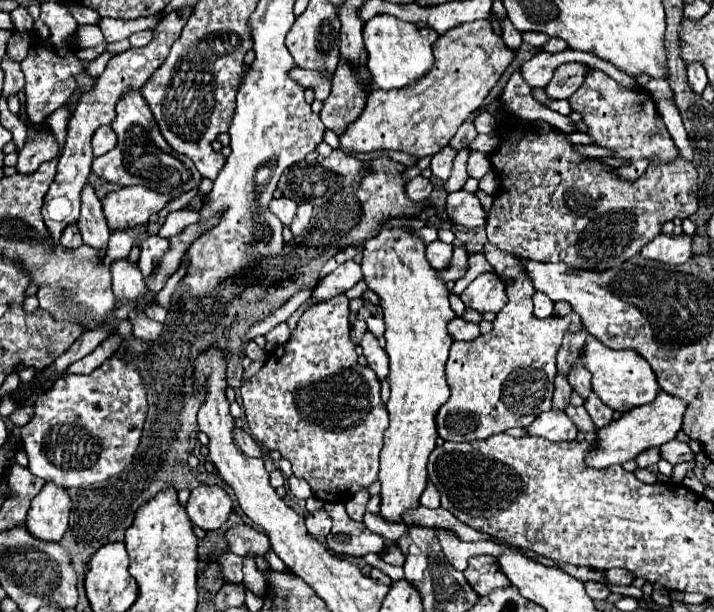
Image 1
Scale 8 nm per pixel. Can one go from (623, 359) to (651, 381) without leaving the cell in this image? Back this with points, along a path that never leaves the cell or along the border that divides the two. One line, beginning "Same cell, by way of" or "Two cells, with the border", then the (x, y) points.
Same cell, by way of (639, 370)

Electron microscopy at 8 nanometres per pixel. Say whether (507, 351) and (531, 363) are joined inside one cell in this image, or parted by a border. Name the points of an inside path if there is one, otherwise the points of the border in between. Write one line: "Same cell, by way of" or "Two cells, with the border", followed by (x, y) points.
Same cell, by way of (519, 357)

